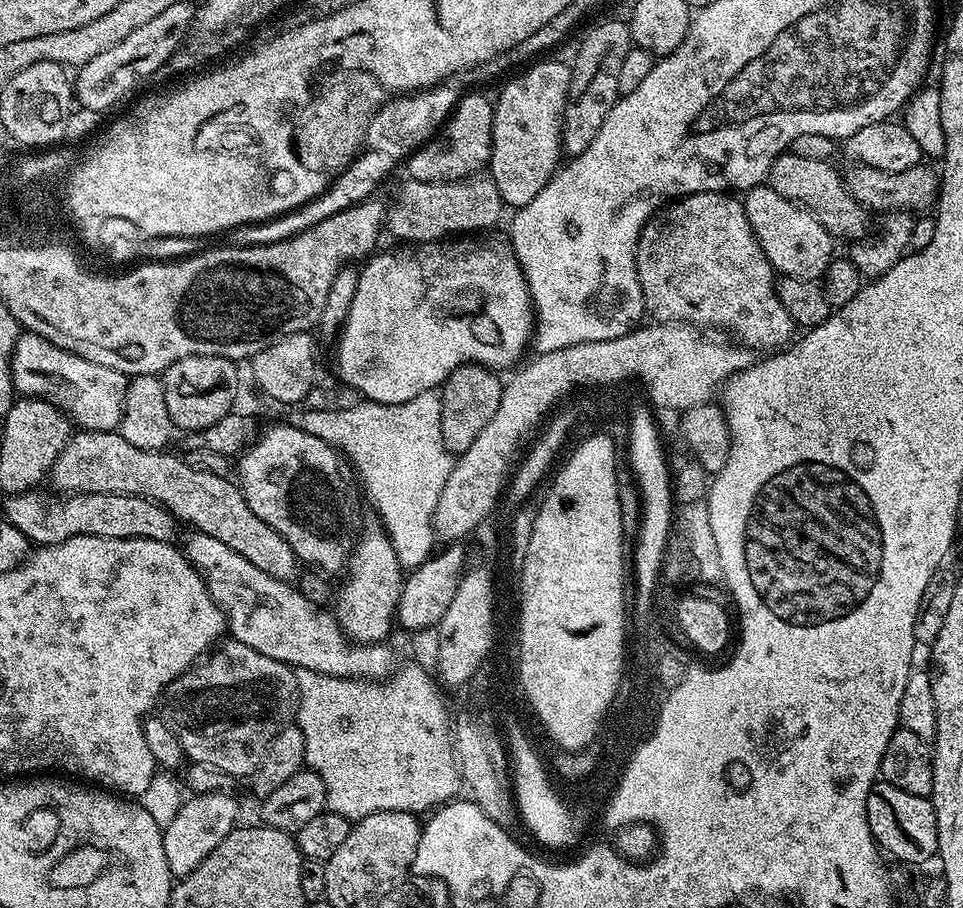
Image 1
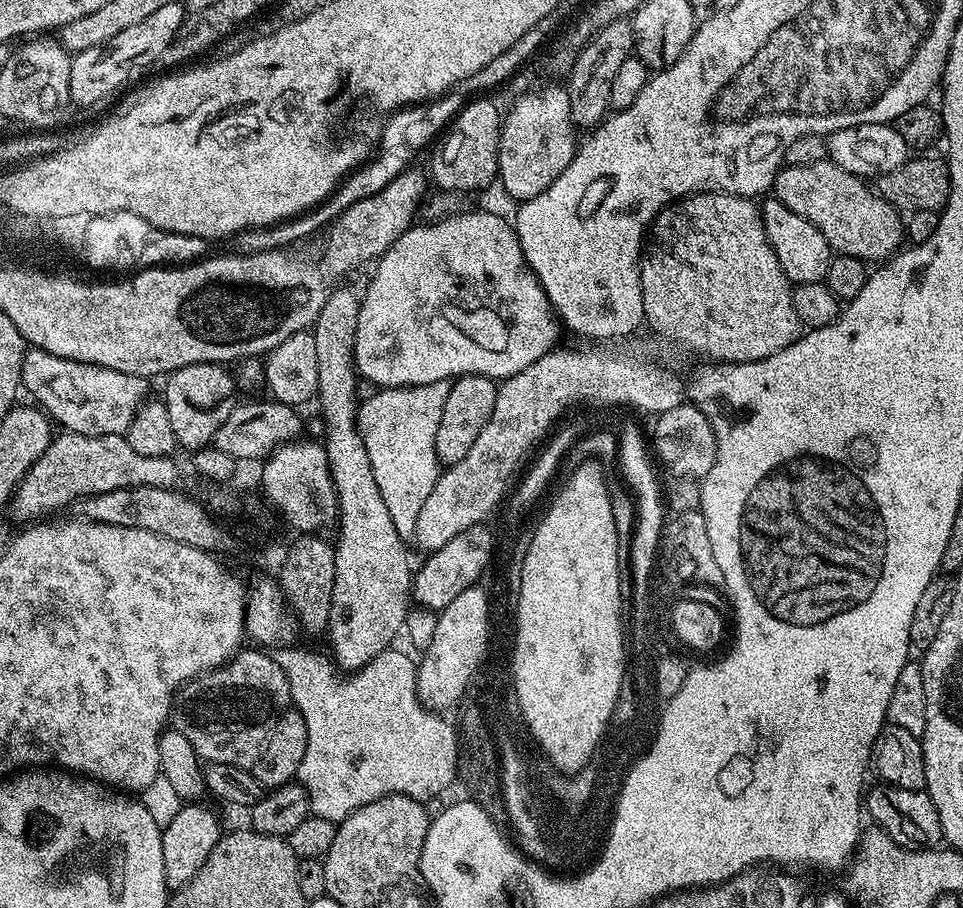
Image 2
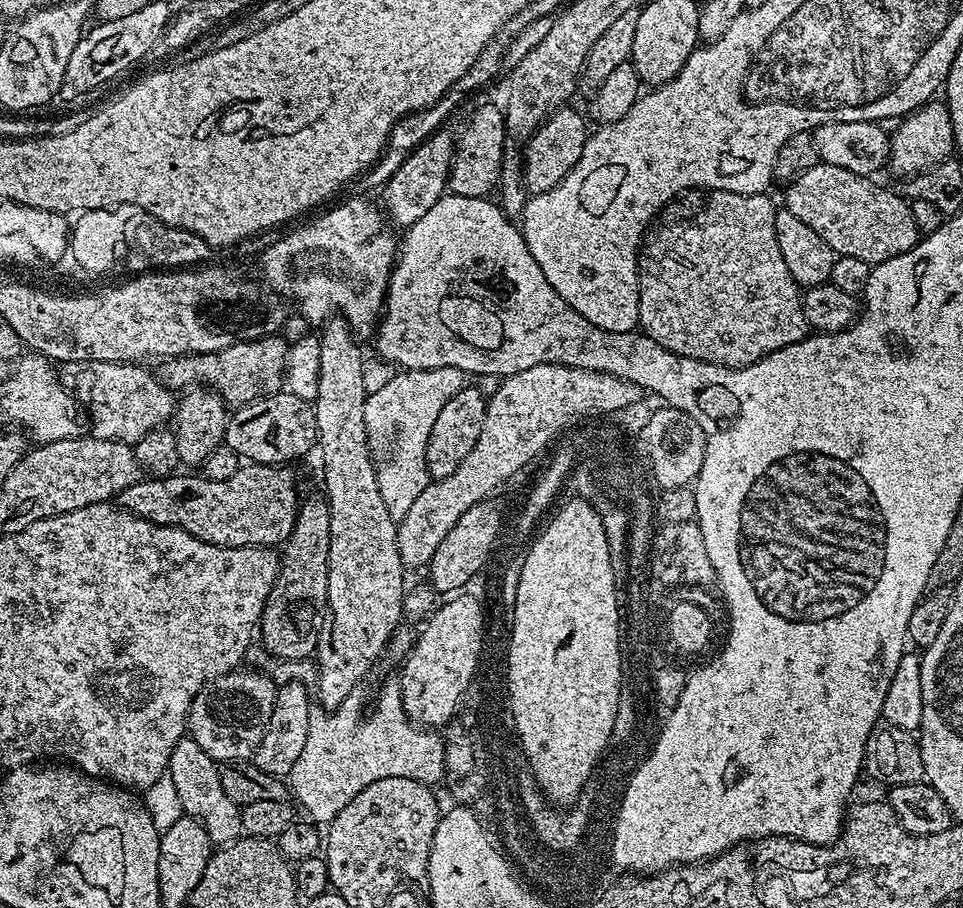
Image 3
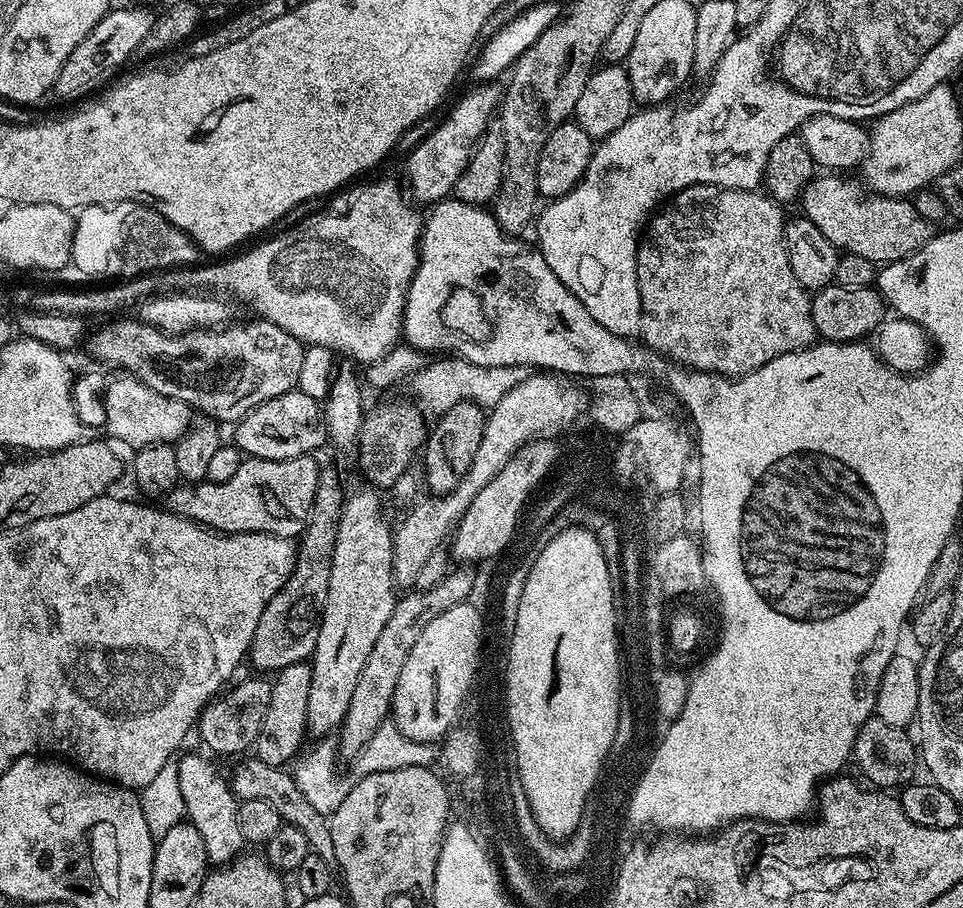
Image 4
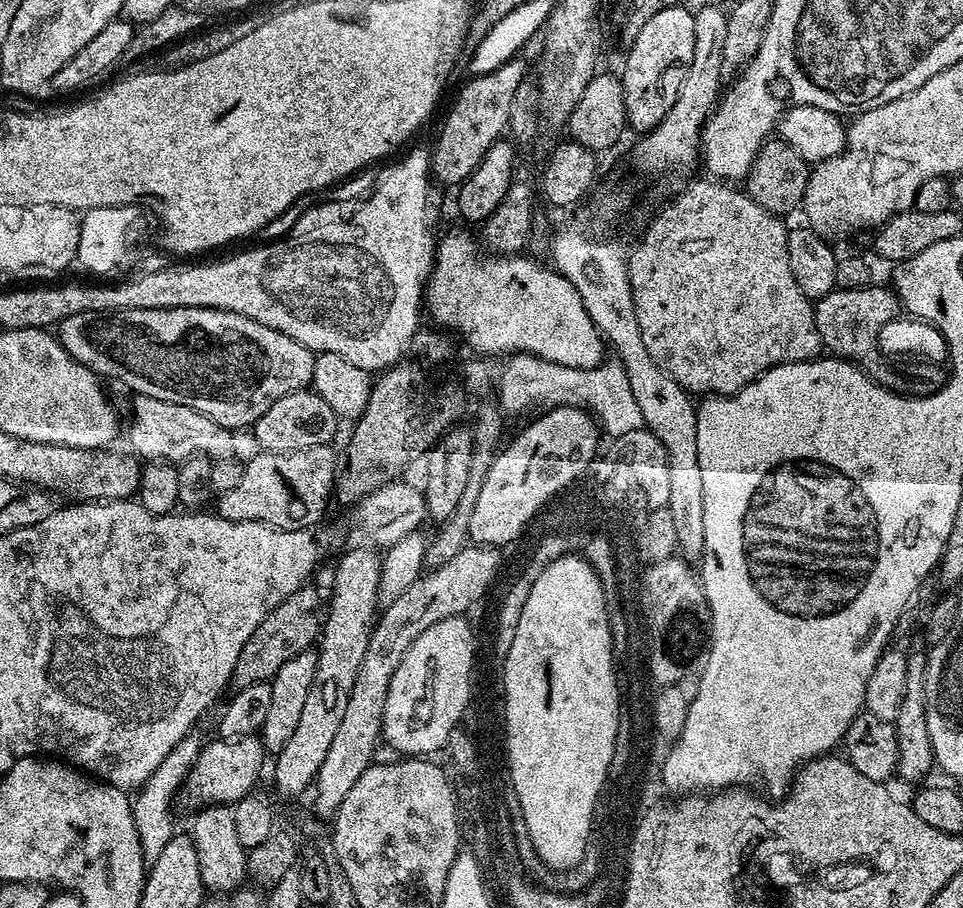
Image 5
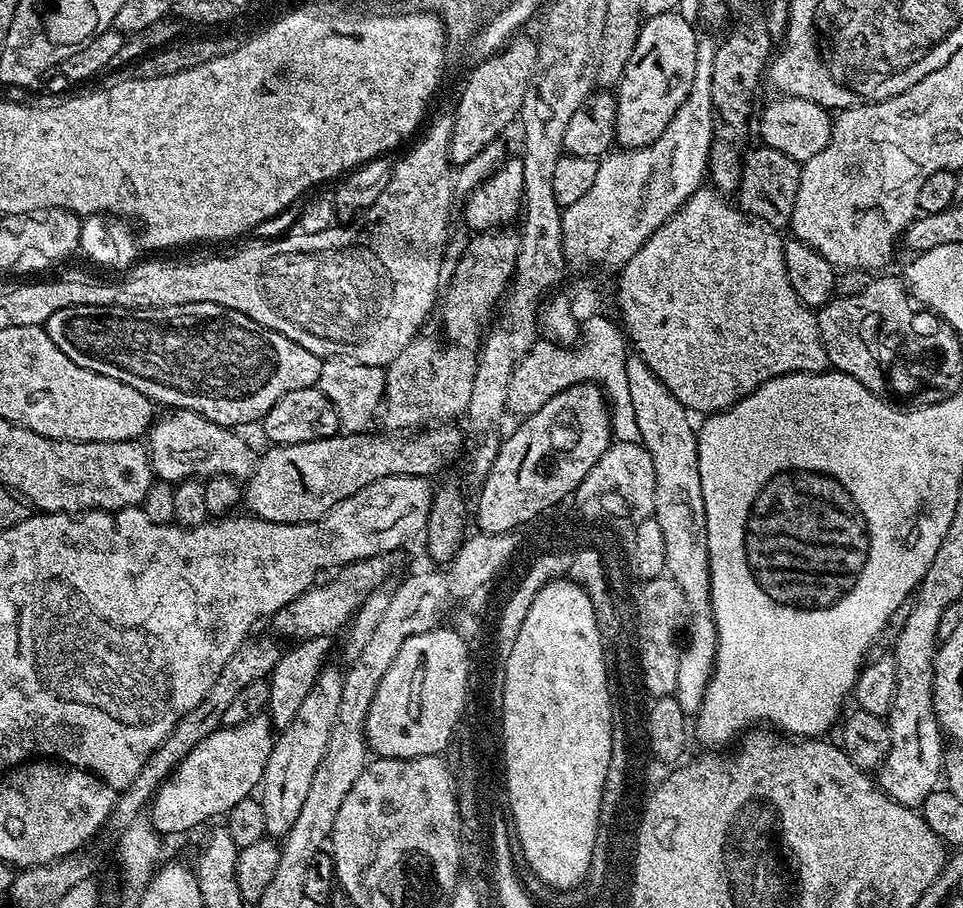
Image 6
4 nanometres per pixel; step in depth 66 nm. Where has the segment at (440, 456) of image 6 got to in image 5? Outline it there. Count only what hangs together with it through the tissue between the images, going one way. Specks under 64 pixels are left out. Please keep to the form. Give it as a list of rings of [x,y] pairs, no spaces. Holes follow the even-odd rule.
[[[323,444],[293,452],[257,451],[257,456],[244,464],[238,486],[219,493],[215,511],[234,522],[262,522],[282,530],[315,529],[328,508],[328,499],[331,501],[334,496],[338,479],[338,456],[336,460],[334,449]]]

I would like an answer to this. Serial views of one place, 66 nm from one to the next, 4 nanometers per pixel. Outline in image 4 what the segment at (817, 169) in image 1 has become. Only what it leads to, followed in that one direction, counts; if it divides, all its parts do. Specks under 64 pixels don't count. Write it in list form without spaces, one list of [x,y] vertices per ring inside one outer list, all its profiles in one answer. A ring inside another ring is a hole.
[[[840,174],[820,175],[804,188],[802,212],[841,253],[858,254],[858,258],[870,258],[872,264],[883,266],[914,254],[932,240],[934,224],[918,214],[911,199],[875,195],[859,183],[843,180]]]

